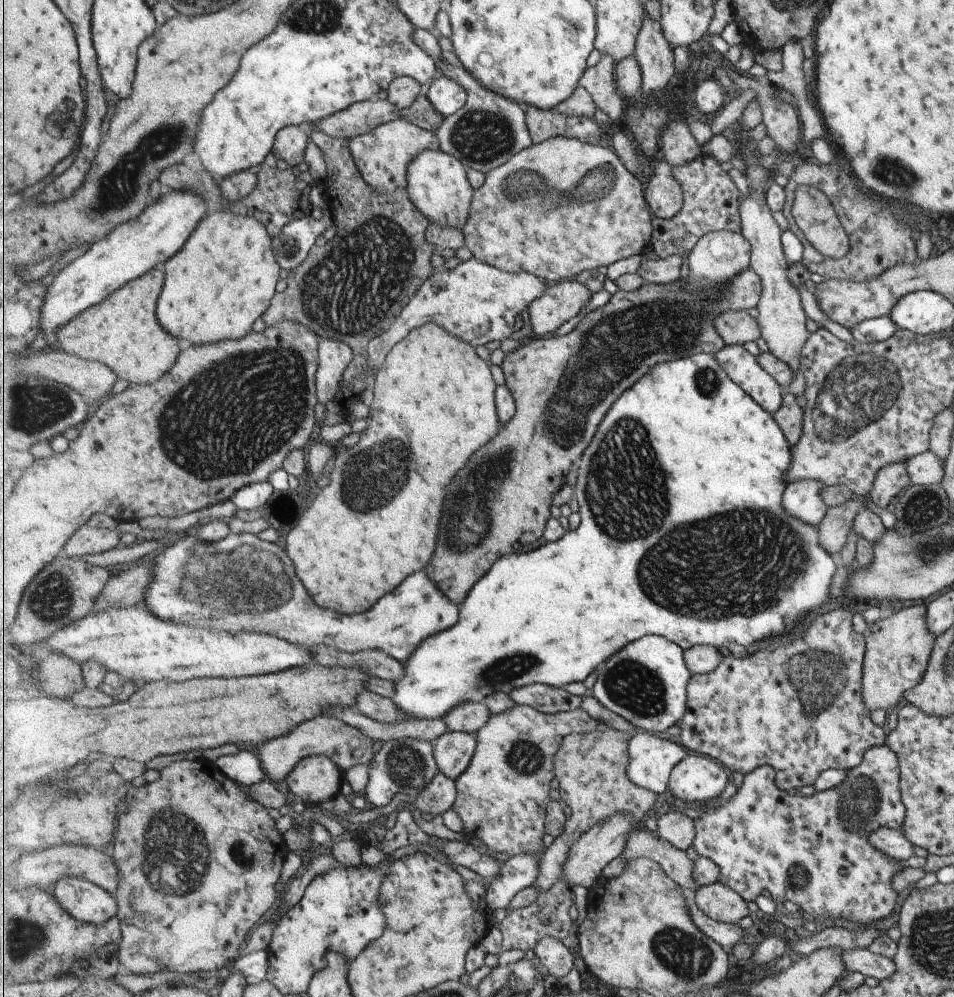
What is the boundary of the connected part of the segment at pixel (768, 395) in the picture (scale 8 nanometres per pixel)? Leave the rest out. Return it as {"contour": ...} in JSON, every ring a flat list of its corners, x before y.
{"contour":[[725,345,714,354,728,372,728,375,745,389,765,412,770,414,779,410,781,390,769,373,761,368,758,357,755,358,745,346]]}

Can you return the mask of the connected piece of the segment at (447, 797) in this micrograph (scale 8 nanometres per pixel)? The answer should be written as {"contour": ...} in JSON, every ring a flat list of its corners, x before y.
{"contour":[[440,772,432,783,417,798,411,799,422,816,441,814,453,809,458,797,457,779]]}

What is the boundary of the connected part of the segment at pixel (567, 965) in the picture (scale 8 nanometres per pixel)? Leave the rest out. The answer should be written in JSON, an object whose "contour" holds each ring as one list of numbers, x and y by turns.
{"contour":[[545,937,533,951,535,962,545,966,557,979,567,976,575,966,571,949,557,937]]}

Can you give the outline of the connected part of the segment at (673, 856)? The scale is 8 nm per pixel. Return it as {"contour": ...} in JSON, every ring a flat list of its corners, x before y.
{"contour":[[643,827,632,830,622,856,629,863,636,858,649,857,656,860,665,872,690,893,697,892,702,886,694,879,696,861,687,851,674,847,672,842,659,838]]}

